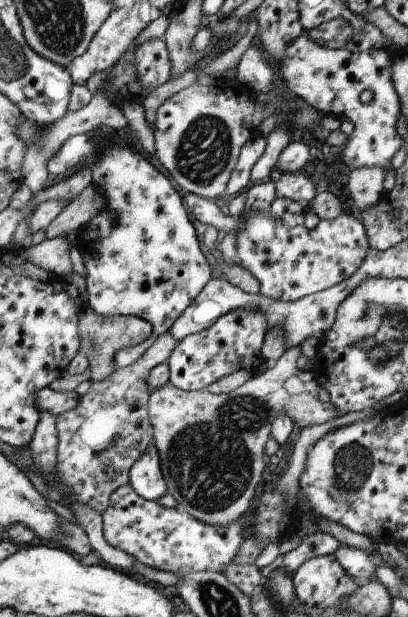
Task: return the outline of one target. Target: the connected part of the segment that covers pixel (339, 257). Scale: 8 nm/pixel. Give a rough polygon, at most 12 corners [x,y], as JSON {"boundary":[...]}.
{"boundary":[[184,192],[192,219],[236,231],[259,292],[296,301],[338,285],[369,248],[341,212],[314,229],[223,215]]}

